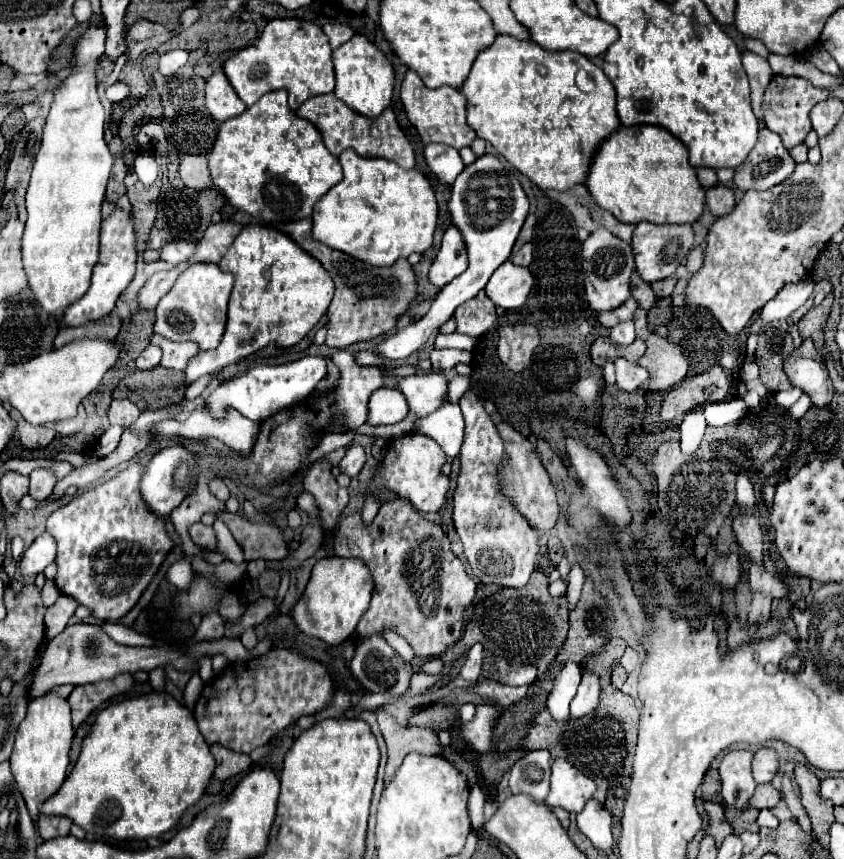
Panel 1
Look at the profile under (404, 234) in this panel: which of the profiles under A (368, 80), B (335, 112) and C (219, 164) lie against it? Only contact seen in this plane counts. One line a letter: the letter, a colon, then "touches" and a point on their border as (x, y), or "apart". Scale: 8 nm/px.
A: apart
B: touches (376, 157)
C: touches (330, 187)

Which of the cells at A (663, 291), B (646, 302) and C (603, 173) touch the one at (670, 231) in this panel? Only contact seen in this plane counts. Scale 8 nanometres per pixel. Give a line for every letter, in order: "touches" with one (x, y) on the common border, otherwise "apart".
A: touches (663, 278)
B: touches (641, 278)
C: touches (664, 223)

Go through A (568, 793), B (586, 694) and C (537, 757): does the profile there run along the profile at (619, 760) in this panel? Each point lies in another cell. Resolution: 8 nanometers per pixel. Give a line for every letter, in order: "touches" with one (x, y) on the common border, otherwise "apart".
A: touches (581, 771)
B: touches (593, 710)
C: touches (542, 749)

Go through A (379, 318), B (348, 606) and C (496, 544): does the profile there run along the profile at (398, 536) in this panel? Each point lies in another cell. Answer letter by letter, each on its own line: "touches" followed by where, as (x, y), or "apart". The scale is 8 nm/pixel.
A: apart
B: touches (373, 584)
C: touches (474, 579)

